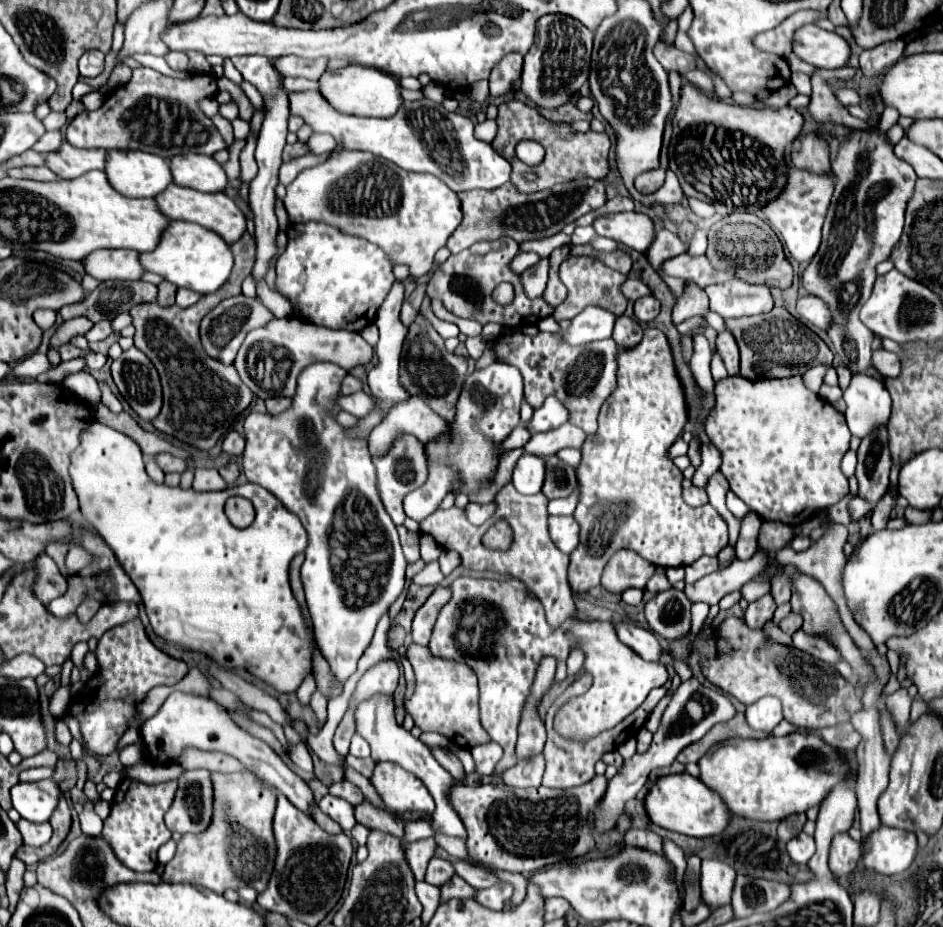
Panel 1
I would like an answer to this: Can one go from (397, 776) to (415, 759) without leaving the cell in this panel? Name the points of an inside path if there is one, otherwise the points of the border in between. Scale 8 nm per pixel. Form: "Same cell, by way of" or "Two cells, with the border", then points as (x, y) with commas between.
Two cells, with the border (377, 763), (381, 761), (395, 762), (420, 778), (435, 800), (436, 809), (431, 815)

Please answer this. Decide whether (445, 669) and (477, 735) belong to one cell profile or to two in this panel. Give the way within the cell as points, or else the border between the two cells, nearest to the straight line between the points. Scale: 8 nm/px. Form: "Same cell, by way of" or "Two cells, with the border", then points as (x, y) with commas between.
Same cell, by way of (458, 703)

